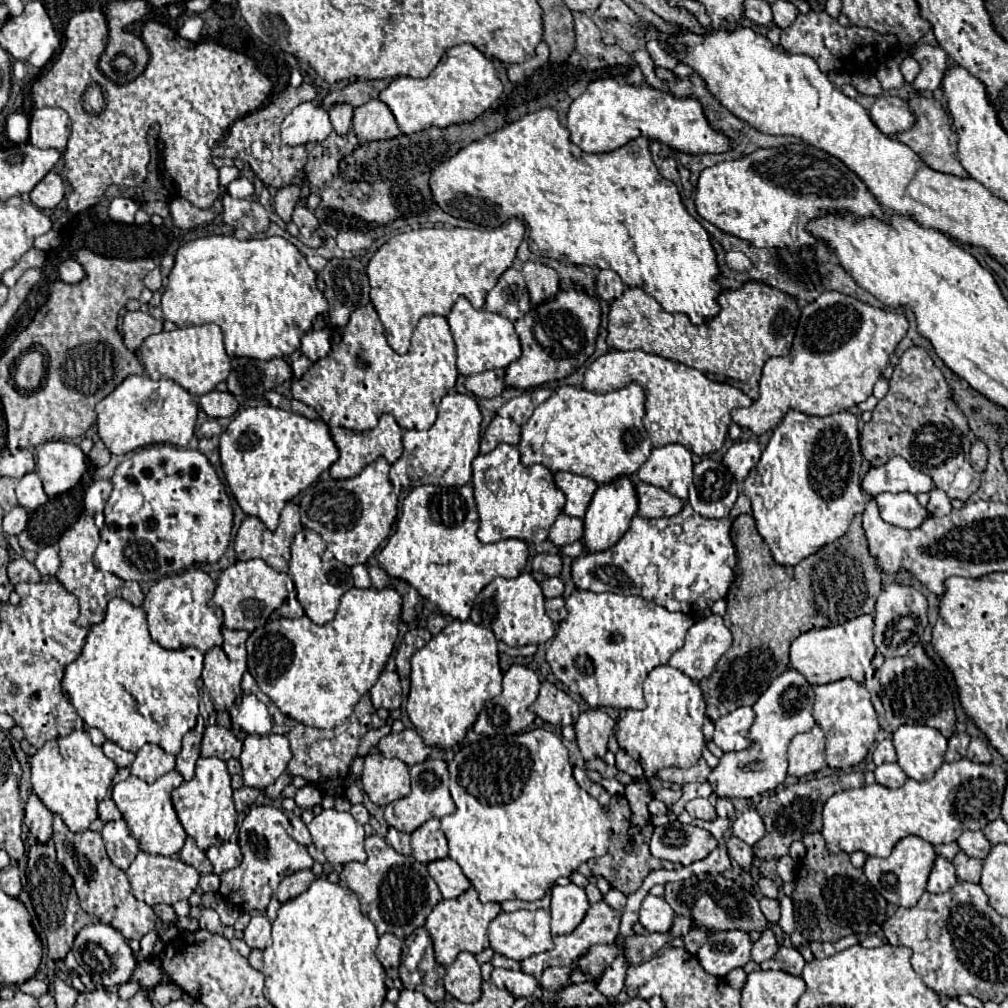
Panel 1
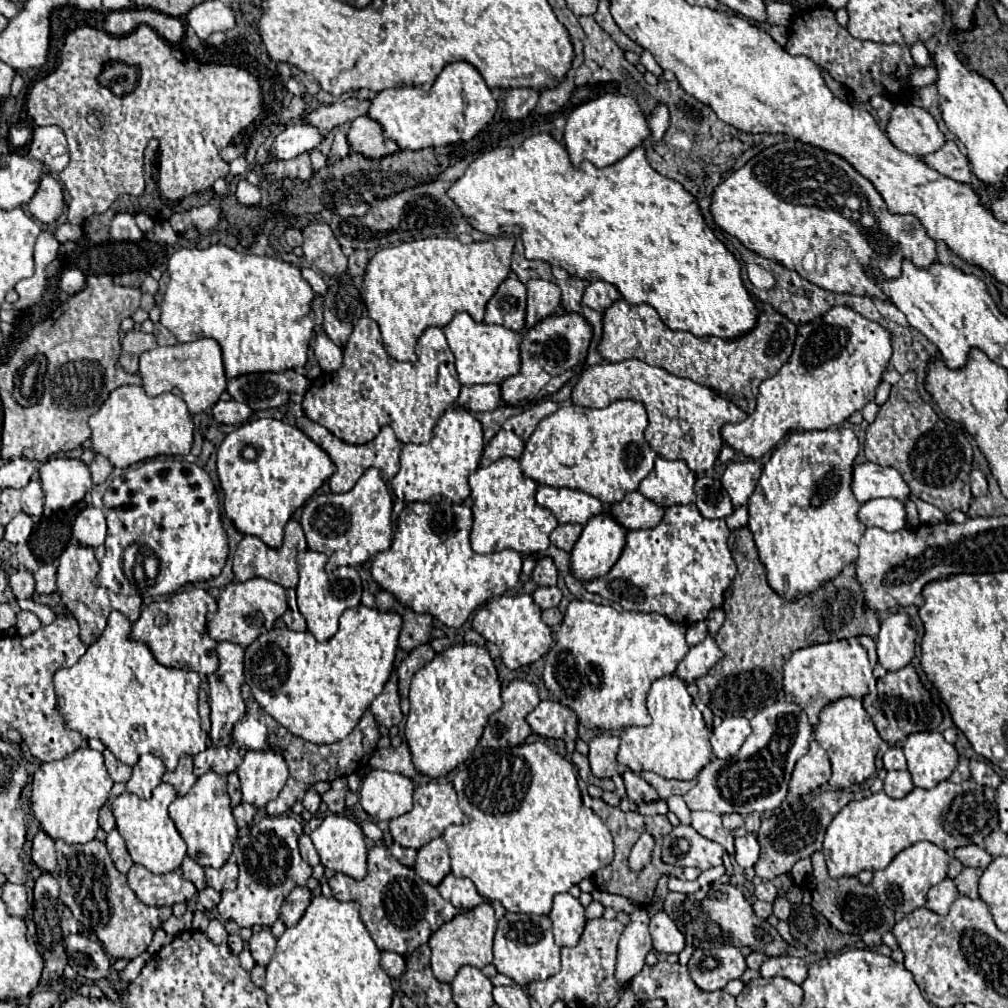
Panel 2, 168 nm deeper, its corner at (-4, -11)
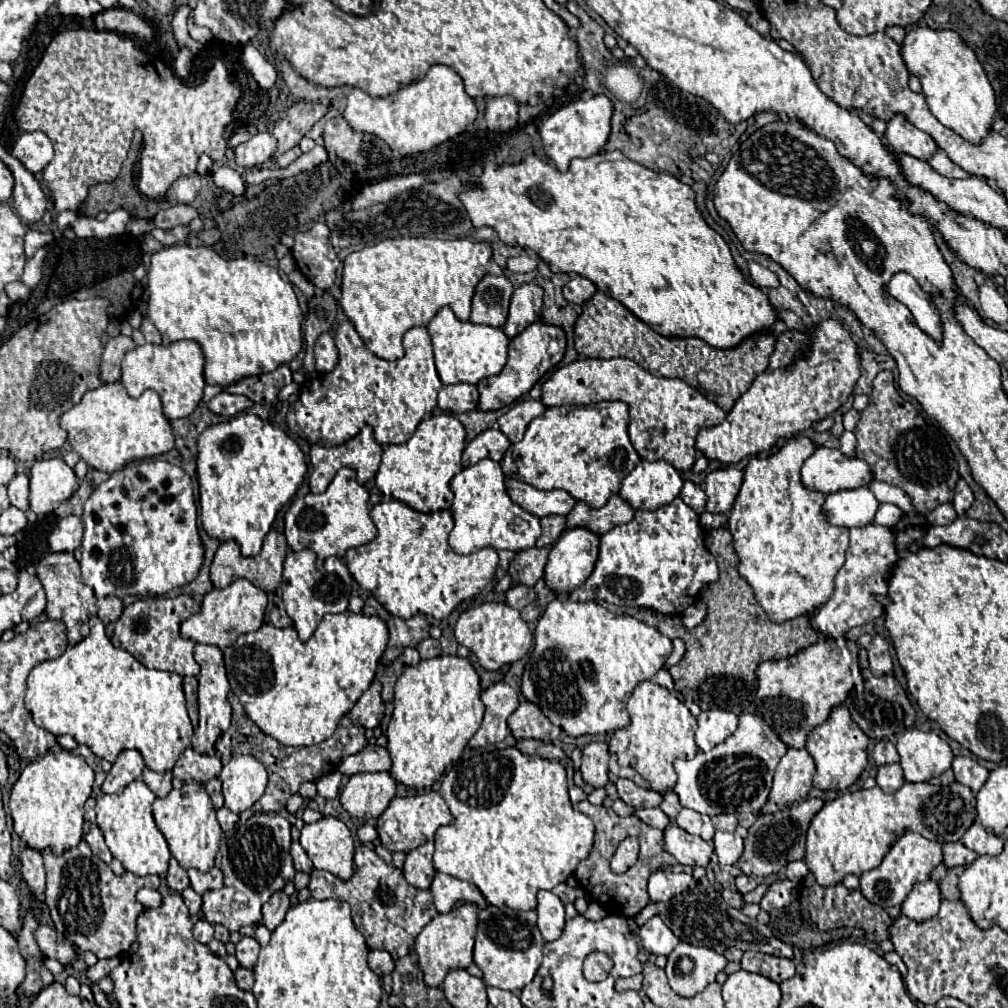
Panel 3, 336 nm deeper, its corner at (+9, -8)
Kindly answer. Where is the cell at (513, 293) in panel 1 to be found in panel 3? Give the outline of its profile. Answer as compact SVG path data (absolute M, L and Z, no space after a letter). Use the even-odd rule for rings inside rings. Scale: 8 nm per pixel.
M487 274L477 284L469 320L475 324L487 324L487 326L501 328L507 320L511 294L513 294L513 284L509 282L507 276Z

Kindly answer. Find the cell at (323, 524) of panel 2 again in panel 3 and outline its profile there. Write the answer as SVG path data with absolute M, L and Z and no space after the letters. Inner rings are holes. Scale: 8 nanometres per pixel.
M341 468L323 494L313 494L311 492L311 494L307 494L303 498L295 498L291 502L291 506L287 508L287 512L285 512L285 536L287 536L289 548L293 552L309 548L309 550L313 550L317 554L319 564L329 556L343 558L349 548L357 548L357 546L373 542L375 536L377 536L377 528L375 528L375 524L373 524L373 520L369 516L369 492L367 492L365 486L361 486L357 482L355 470L353 468Z

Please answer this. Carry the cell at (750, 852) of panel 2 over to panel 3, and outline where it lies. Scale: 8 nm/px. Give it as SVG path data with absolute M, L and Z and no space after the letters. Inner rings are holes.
M717 832L713 838L713 844L721 866L735 864L743 854L743 838L735 836L733 832Z

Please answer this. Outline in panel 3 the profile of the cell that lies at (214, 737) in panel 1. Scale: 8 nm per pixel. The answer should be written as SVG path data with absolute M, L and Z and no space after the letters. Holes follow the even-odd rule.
M187 748L173 768L173 786L177 788L189 780L205 784L219 772L221 772L221 760L217 756L199 754L193 748Z

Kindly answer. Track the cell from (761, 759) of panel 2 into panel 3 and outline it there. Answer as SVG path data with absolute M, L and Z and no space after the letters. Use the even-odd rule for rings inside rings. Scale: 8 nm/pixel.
M741 714L739 728L723 742L717 744L709 754L699 752L693 760L677 760L677 784L675 794L679 796L681 806L691 808L699 814L757 814L767 802L773 784L773 772L787 752L787 744L779 734L757 714Z

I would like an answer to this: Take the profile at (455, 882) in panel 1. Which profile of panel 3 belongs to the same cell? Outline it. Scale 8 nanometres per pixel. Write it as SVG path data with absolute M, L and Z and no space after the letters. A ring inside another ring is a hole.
M441 872L435 874L429 892L433 894L435 908L439 912L449 912L455 906L455 902L473 902L479 908L487 906L487 900L473 884L449 874L441 874Z

